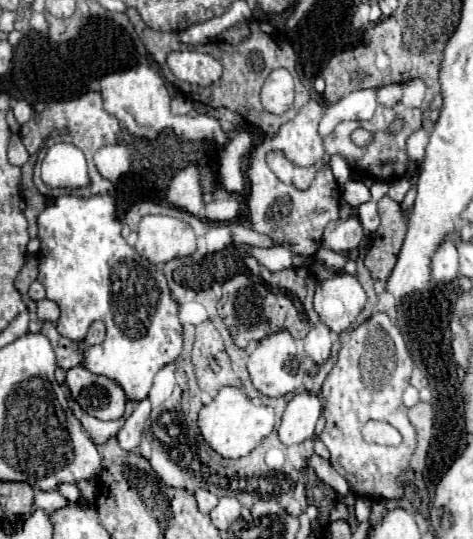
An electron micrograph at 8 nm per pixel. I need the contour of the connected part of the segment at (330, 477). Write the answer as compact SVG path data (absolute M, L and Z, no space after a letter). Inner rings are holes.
M317 456L317 476L319 476L325 484L329 484L331 488L335 488L339 494L349 494L349 492L351 492L351 488L349 488L349 484L345 482L345 478L339 476L339 474L329 466L329 460L323 460L321 456Z

